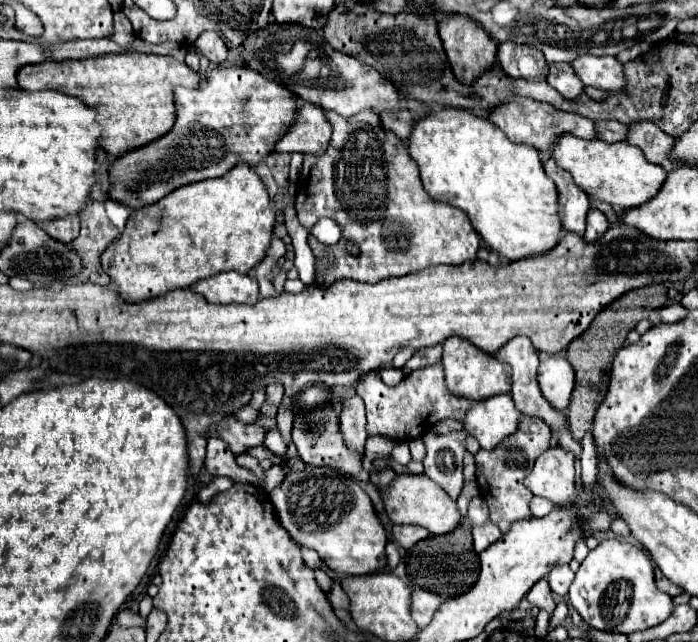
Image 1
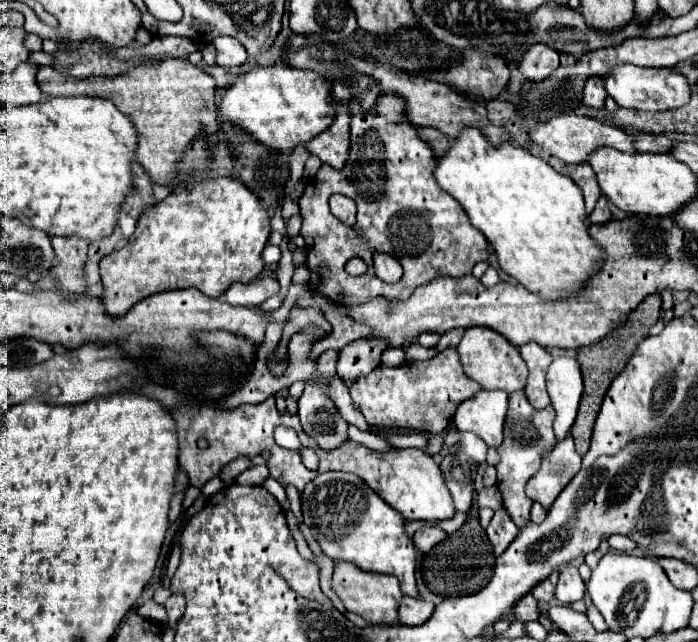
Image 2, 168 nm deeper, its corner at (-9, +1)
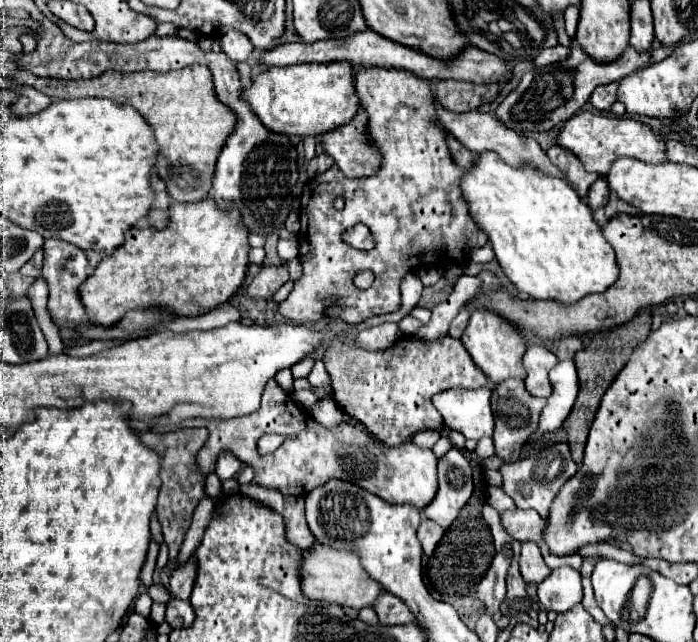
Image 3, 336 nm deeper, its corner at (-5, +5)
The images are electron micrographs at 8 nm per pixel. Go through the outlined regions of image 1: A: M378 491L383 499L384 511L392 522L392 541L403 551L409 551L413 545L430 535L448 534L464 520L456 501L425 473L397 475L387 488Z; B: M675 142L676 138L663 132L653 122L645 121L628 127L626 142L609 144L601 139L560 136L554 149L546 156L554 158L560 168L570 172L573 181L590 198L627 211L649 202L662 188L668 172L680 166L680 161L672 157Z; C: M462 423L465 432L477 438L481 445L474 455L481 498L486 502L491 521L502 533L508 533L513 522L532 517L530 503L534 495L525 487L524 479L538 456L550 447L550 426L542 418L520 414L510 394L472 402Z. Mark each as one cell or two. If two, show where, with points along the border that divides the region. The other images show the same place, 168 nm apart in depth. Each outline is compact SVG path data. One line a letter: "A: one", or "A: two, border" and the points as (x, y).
A: two, border (392, 525), (395, 523), (420, 525), (430, 534)
B: two, border (626, 142), (636, 145), (648, 161), (658, 163), (667, 173)
C: two, border (521, 414), (516, 428), (511, 434), (491, 449), (481, 449)

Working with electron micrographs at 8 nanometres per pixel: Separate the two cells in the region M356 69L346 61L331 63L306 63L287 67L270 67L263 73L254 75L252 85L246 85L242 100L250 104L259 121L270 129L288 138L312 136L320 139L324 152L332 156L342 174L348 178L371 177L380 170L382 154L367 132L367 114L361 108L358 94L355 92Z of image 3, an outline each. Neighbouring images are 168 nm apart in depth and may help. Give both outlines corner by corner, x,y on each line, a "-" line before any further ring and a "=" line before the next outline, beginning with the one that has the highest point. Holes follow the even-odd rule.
346,61
270,67
254,75
250,81
254,83
243,88
241,97
271,132
288,138
313,135
320,139
323,133
354,119
361,108
355,92
355,74
356,69
=
359,108
354,119
345,125
323,133
320,142
348,178
371,177
380,170
383,157
367,132
364,108

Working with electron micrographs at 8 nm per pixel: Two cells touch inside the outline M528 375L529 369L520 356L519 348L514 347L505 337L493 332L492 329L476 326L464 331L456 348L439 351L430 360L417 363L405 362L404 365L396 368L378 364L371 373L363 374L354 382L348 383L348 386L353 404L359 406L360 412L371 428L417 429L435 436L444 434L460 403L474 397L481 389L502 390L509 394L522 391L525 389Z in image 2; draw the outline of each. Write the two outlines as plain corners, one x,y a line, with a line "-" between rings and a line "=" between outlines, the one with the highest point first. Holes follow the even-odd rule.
479,326
469,327
464,331
456,349
464,374
480,384
482,389
502,390
509,394
525,389
529,369
520,356
519,348
514,347
505,337
493,332
492,329
=
456,348
439,351
430,360
405,362
396,368
378,364
371,373
363,374
348,386
353,404
359,406
371,428
417,429
433,436
444,434
460,403
482,389
464,374

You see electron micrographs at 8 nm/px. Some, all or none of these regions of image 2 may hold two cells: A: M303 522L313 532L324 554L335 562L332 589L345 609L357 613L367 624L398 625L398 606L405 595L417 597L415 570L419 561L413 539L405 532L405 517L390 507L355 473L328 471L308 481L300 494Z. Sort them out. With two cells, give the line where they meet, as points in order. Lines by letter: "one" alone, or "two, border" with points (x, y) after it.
A: two, border (335, 562), (346, 560), (356, 564), (363, 570), (392, 574), (405, 594)

